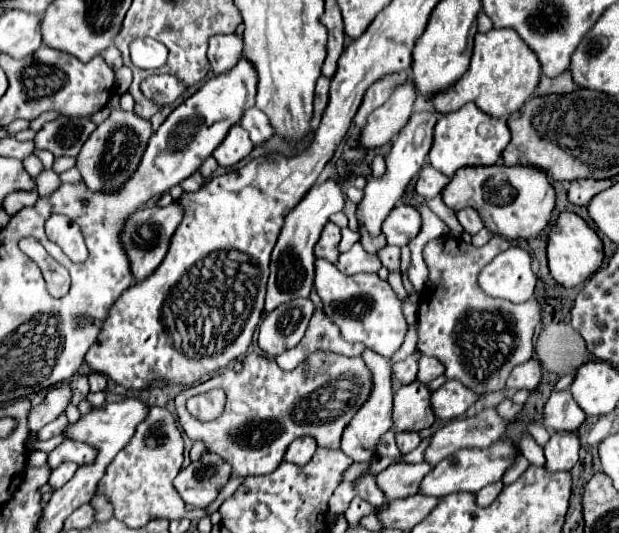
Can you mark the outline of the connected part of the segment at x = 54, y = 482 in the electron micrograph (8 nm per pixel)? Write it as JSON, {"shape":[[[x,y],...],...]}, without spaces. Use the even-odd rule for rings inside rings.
{"shape":[[[61,464],[61,468],[57,468],[57,470],[51,472],[49,486],[51,486],[53,490],[59,490],[63,484],[67,484],[67,482],[73,478],[75,470],[77,470],[77,464]]]}

